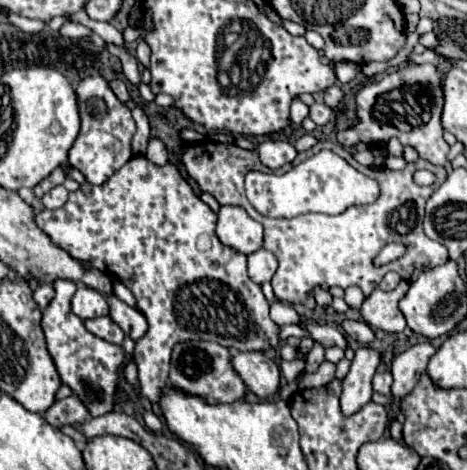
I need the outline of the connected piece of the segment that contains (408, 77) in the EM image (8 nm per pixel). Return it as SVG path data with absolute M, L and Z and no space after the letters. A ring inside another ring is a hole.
M424 64L424 66L398 66L398 72L382 76L382 80L372 80L364 84L358 94L356 94L356 116L358 120L350 126L350 130L338 132L338 142L344 148L352 148L358 142L364 144L386 144L390 138L398 138L404 146L416 148L420 158L436 164L436 166L446 166L446 154L448 154L448 144L442 138L442 124L440 124L440 114L442 114L442 88L440 88L440 74L434 64Z

